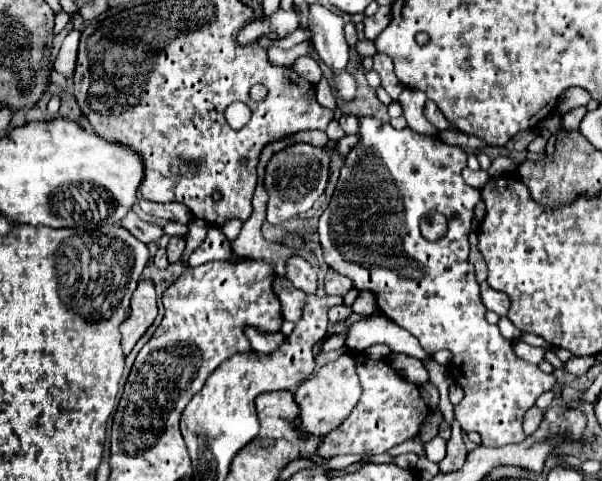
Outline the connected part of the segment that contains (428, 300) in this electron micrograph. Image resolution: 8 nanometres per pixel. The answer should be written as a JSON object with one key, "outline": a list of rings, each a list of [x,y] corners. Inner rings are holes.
{"outline":[[[361,117],[359,135],[361,141],[349,151],[345,165],[341,167],[335,195],[319,219],[319,241],[323,245],[327,265],[341,275],[347,275],[357,289],[373,291],[377,297],[377,307],[397,325],[415,335],[429,355],[437,353],[439,349],[453,353],[451,375],[465,391],[465,397],[455,407],[455,417],[463,431],[477,431],[487,447],[523,441],[523,415],[535,405],[535,399],[543,391],[553,389],[555,377],[543,373],[537,365],[525,363],[513,353],[511,341],[503,339],[497,329],[499,315],[489,311],[487,321],[491,325],[485,321],[485,307],[479,297],[475,269],[469,263],[467,243],[473,209],[481,199],[481,189],[467,185],[461,177],[461,169],[467,165],[467,153],[461,147],[447,145],[433,135],[421,135],[409,127],[393,129],[389,123],[375,117]],[[435,209],[447,217],[447,235],[437,239],[437,245],[427,241],[419,231],[421,221],[427,221]],[[389,223],[399,223],[397,227],[401,229],[401,237],[407,229],[407,239],[403,239],[403,259],[407,259],[407,267],[403,267],[403,271],[399,271],[399,267],[375,267],[375,263],[381,263],[381,259],[389,259]]]}

